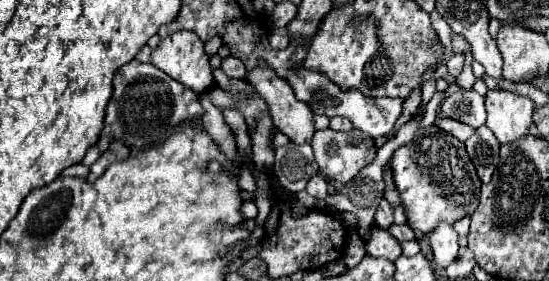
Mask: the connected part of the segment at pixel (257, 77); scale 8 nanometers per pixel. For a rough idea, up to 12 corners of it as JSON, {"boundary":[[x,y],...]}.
{"boundary":[[264,65],[246,79],[296,145],[312,143],[314,115]]}

